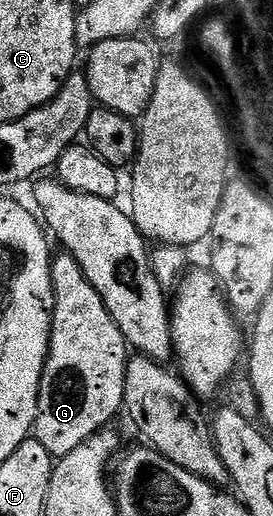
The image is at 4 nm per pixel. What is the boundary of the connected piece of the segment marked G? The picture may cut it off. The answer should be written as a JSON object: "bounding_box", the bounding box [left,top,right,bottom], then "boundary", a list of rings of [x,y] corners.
{"bounding_box":[34,253,130,457],"boundary":[[[60,253],[52,260],[52,332],[48,346],[48,360],[40,382],[40,396],[36,410],[34,437],[54,457],[63,457],[74,453],[90,436],[105,430],[108,423],[117,414],[121,414],[124,405],[124,382],[126,365],[130,358],[128,342],[122,337],[114,317],[106,313],[102,297],[86,281],[86,273],[66,253]]]}

